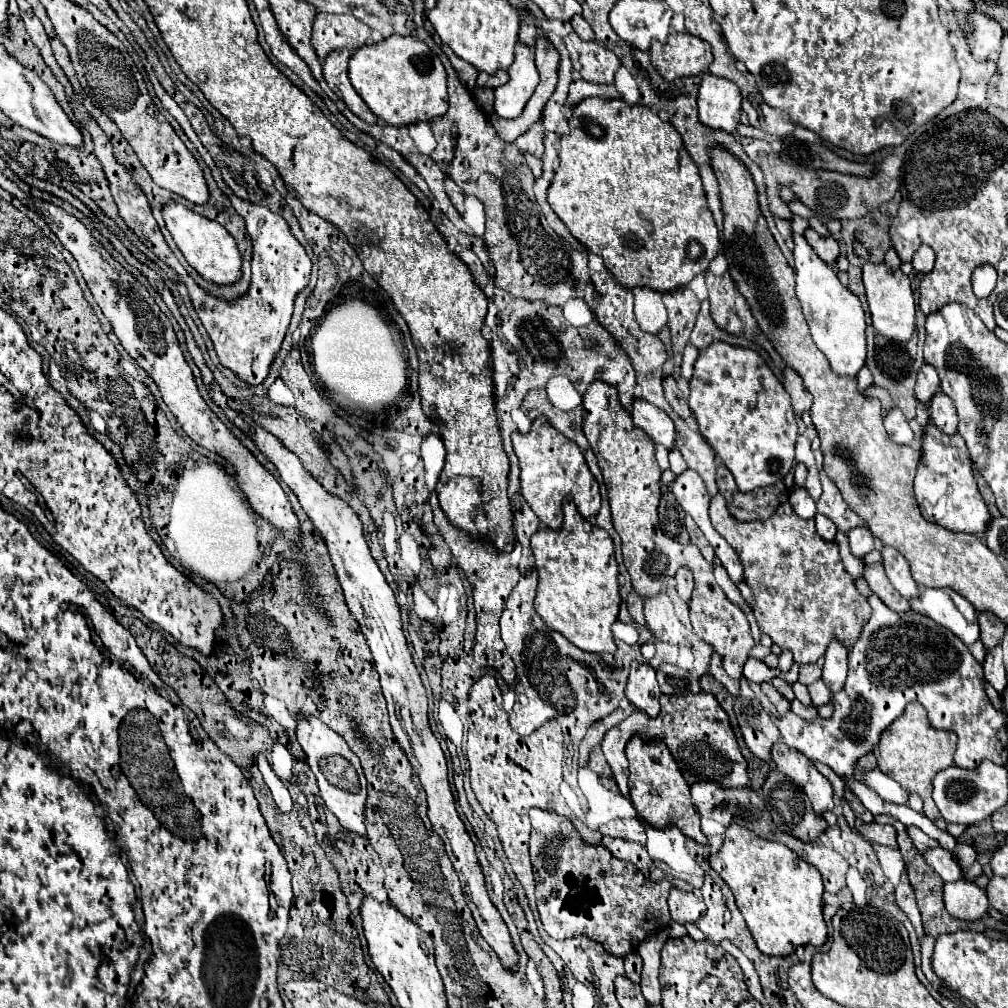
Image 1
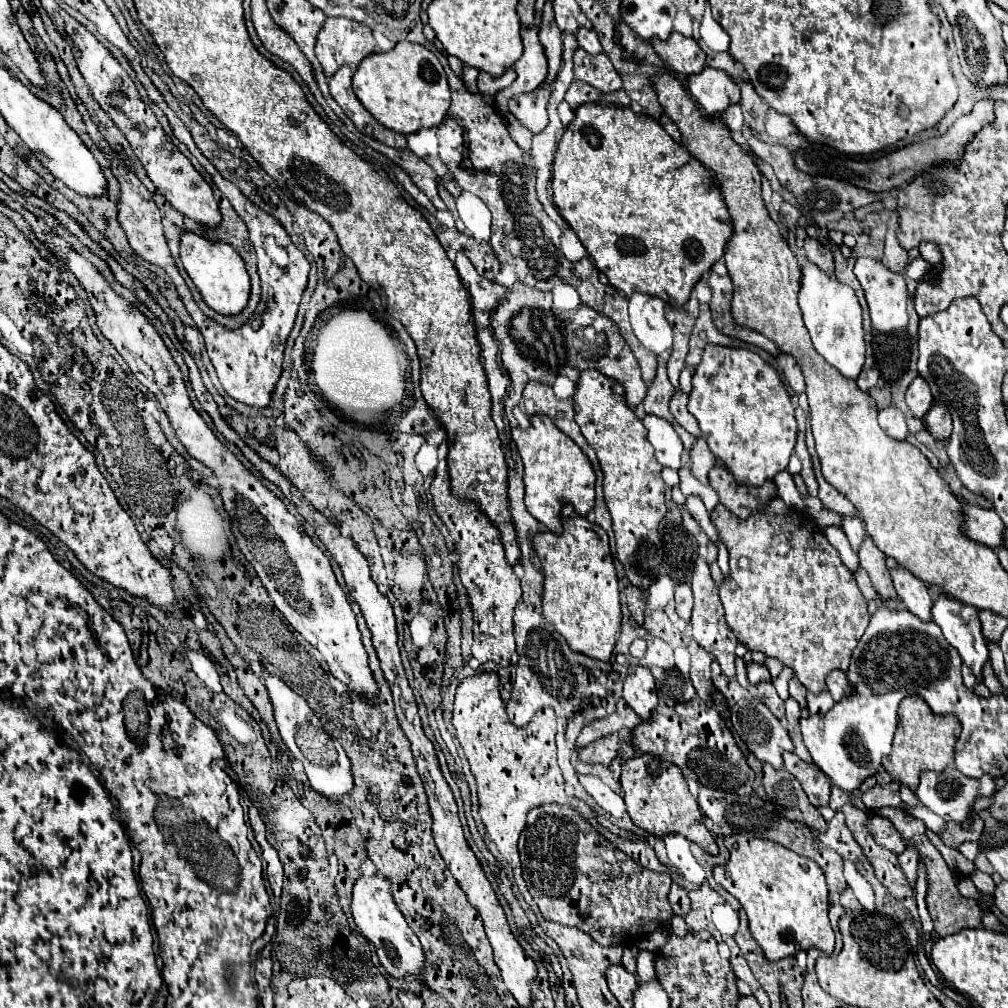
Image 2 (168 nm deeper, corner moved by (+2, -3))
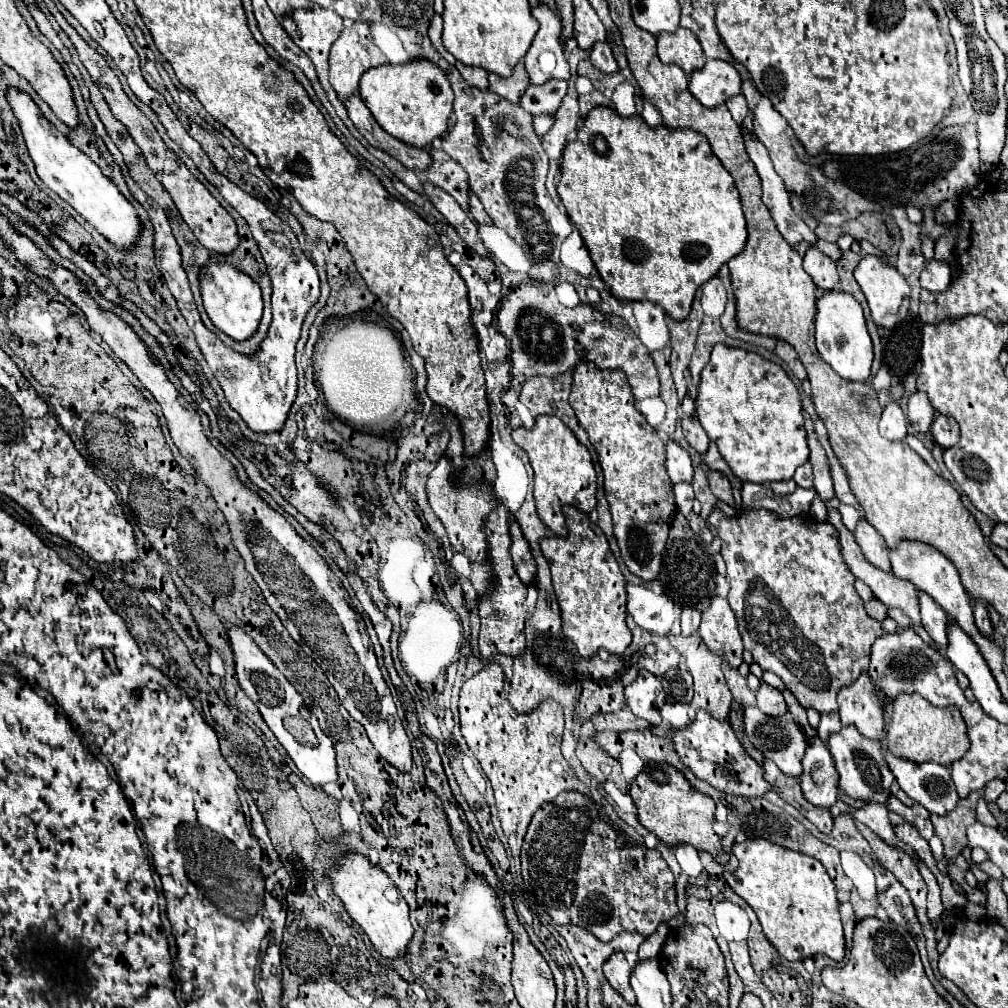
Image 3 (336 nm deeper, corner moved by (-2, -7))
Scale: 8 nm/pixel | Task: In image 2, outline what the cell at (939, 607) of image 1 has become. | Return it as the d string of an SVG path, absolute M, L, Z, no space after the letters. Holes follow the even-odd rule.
M939 595L933 603L931 615L941 627L945 639L959 651L963 663L969 665L981 681L981 669L989 657L989 649L985 637L981 635L977 609L949 599L947 595Z

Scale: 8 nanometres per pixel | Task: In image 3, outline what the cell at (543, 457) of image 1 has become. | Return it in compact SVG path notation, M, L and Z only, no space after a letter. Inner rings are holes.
M539 415L535 419L533 429L517 427L511 431L511 437L519 447L527 451L529 463L535 471L535 501L541 521L559 537L567 535L567 525L561 507L567 503L567 505L575 505L583 513L589 513L597 505L595 469L587 447L583 447L573 435L573 431L555 415Z

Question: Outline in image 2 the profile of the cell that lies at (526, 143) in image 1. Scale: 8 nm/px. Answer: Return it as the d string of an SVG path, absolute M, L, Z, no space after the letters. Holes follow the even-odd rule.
M539 85L535 93L525 93L523 97L515 97L515 101L511 101L509 105L509 111L521 121L525 129L537 135L549 123L547 119L549 95L551 95L551 85Z

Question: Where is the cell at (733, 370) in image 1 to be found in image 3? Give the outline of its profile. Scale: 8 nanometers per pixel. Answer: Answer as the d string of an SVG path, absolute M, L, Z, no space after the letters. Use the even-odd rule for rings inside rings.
M727 345L713 347L711 361L705 365L701 373L697 415L709 439L717 443L723 459L729 463L733 475L743 483L745 481L771 483L771 481L791 479L795 469L809 459L807 431L803 427L803 409L799 391L779 363L763 359L757 353Z

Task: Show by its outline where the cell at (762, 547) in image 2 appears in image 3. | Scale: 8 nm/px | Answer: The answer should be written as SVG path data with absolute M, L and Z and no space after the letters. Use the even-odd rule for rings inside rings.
M715 509L709 523L723 541L721 555L727 563L729 581L727 601L737 617L745 649L763 671L769 669L779 675L805 709L835 713L839 689L851 685L861 671L869 669L871 645L883 635L881 625L865 613L855 591L855 577L841 555L839 531L831 523L819 523L807 515L783 519L765 509L745 511L737 517L727 517L721 509Z

